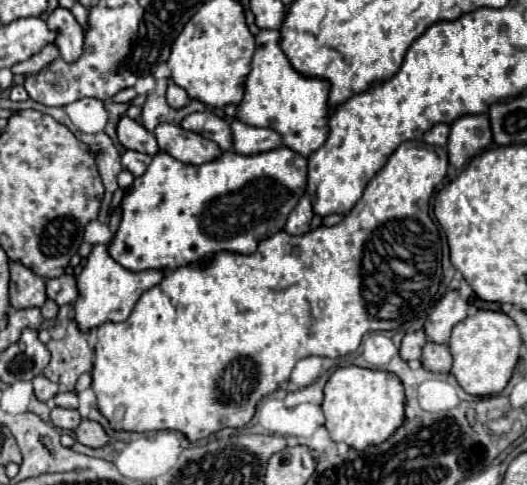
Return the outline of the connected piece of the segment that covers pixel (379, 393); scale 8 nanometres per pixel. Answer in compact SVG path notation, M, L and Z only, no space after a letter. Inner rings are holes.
M359 366L337 368L325 384L325 428L335 442L345 442L355 450L383 444L405 420L405 392L401 380L391 372L369 370Z

